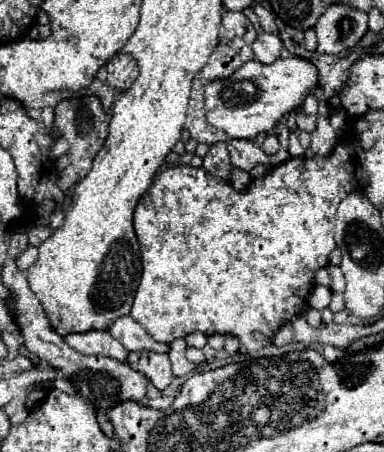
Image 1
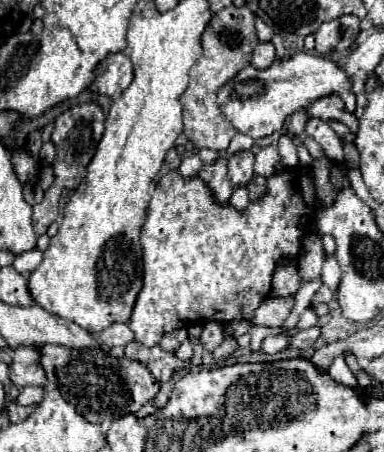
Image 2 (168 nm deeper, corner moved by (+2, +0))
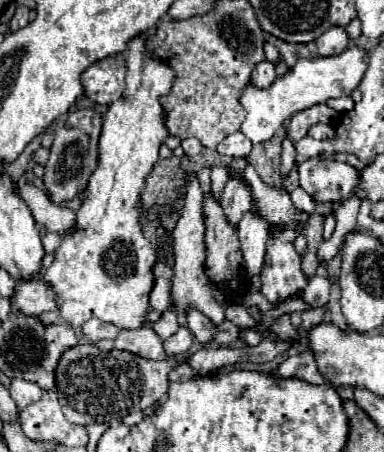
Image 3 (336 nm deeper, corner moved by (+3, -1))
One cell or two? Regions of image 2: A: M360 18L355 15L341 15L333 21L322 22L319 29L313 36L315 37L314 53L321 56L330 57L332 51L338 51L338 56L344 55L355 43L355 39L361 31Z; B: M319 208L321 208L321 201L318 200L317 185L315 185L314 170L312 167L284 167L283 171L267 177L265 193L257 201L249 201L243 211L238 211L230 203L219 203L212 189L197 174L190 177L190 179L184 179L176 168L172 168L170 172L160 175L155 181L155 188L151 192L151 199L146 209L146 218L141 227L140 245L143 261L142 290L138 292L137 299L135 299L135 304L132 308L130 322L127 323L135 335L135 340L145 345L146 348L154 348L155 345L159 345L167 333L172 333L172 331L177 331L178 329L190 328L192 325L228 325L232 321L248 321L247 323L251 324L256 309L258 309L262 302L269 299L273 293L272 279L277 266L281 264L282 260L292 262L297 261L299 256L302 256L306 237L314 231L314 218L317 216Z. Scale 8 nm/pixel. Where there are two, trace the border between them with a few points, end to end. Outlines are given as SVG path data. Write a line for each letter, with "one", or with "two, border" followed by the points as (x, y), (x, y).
A: one
B: one

